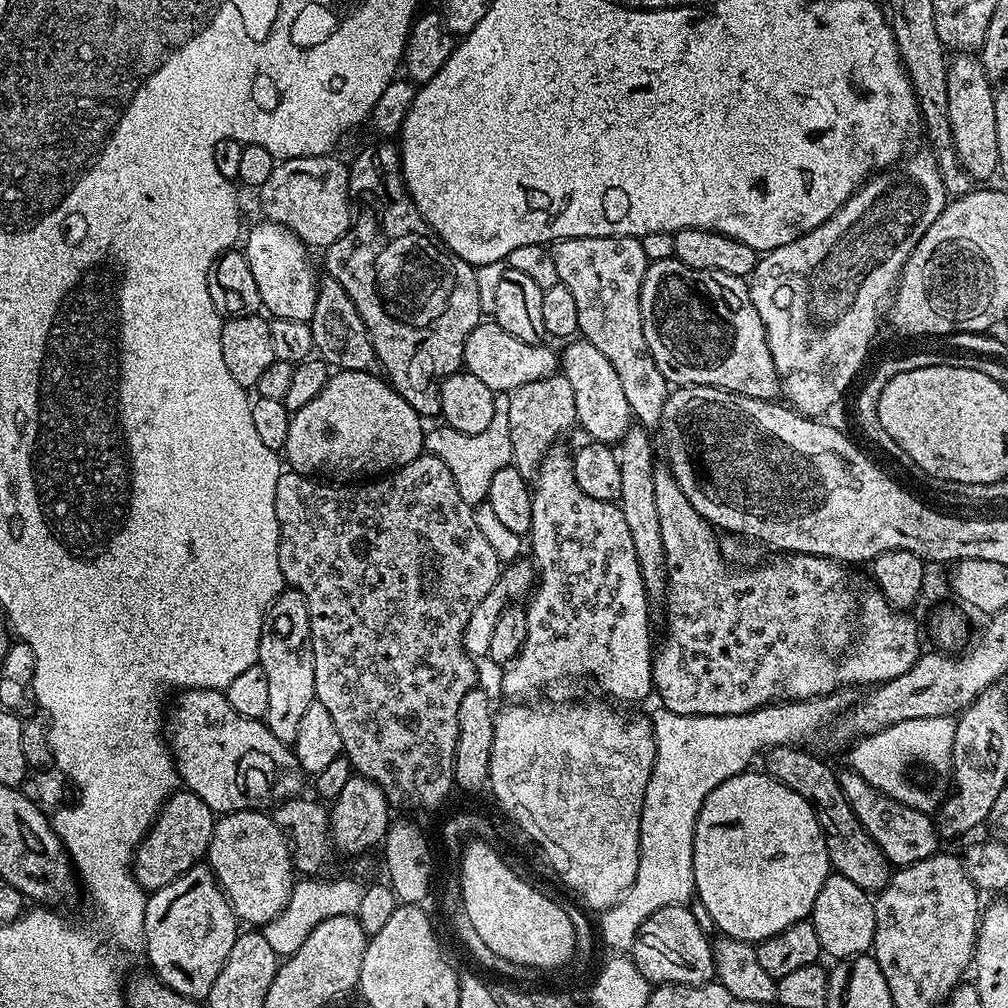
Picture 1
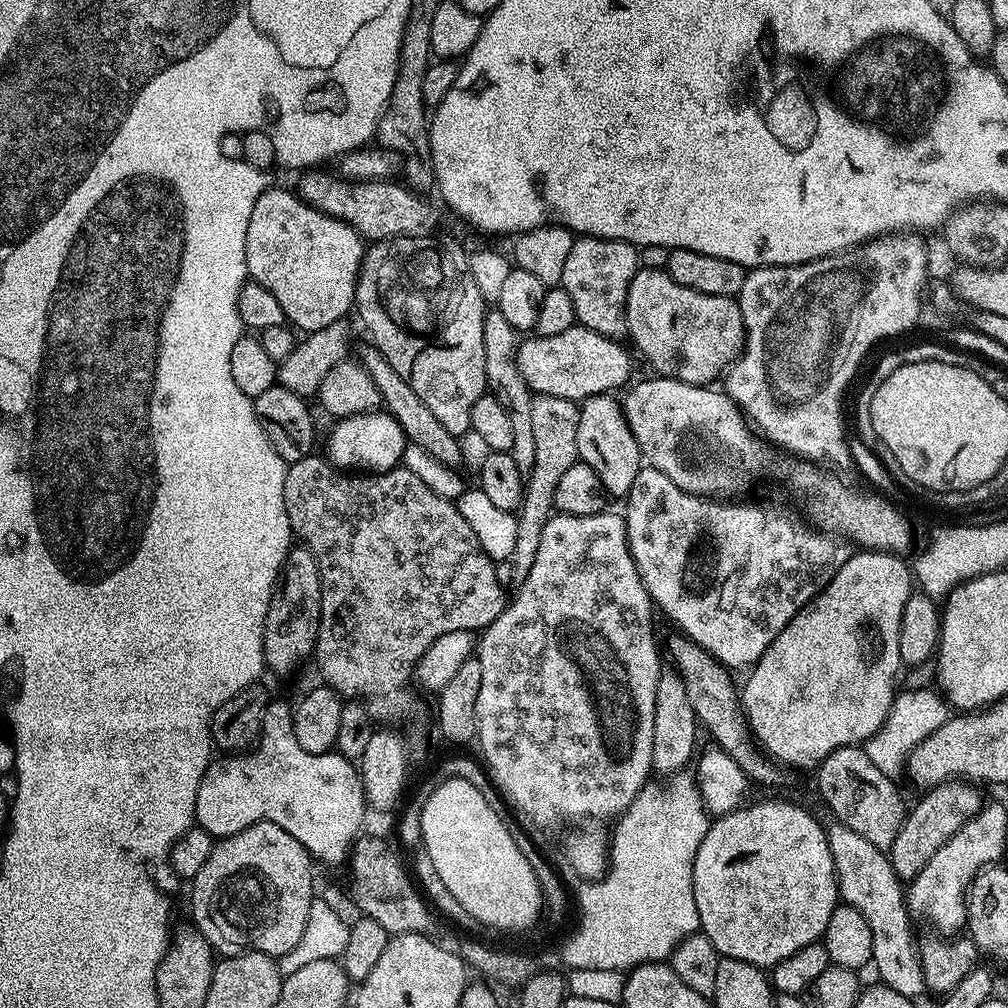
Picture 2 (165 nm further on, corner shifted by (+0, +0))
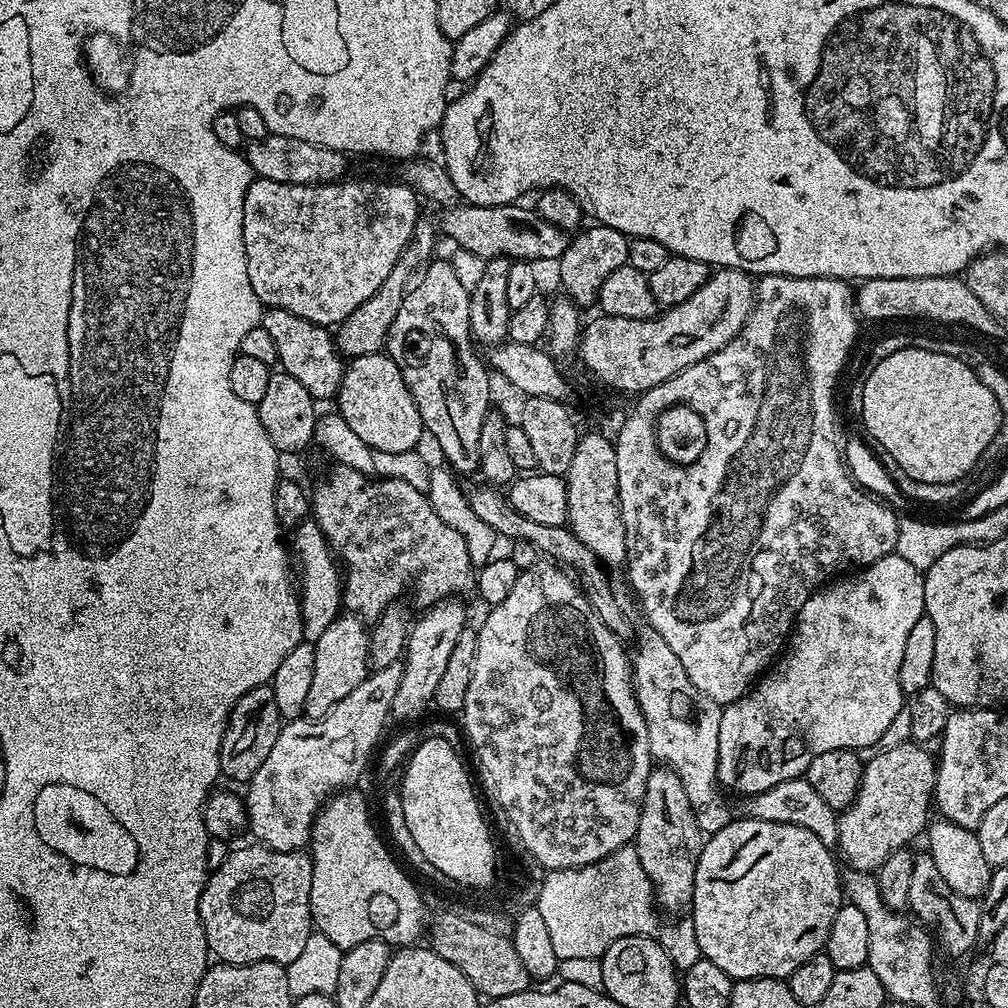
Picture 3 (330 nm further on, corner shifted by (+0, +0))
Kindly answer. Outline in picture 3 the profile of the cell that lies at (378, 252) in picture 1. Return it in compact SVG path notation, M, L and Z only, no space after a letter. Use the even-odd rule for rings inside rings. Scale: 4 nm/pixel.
M433 259L432 265L428 268L426 278L422 278L422 286L418 286L418 290L414 290L406 298L406 302L402 302L402 310L398 310L398 318L394 318L394 326L390 326L390 334L388 335L388 343L386 345L386 354L398 366L398 370L402 370L402 378L406 382L406 386L410 390L410 394L414 398L414 406L418 406L418 414L424 423L425 433L429 437L433 436L436 439L436 444L440 447L440 452L445 456L447 467L453 473L461 474L460 472L475 473L480 467L480 459L478 458L478 438L482 438L482 422L488 417L490 405L488 399L492 396L492 384L488 381L490 377L489 369L480 361L480 356L475 352L474 341L472 339L472 327L470 326L470 302L468 297L470 289L462 286L462 282L458 282L458 274L454 274L451 263L447 259Z

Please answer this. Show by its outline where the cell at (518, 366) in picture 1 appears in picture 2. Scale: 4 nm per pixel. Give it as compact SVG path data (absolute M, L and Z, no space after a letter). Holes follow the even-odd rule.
M577 326L566 330L566 334L533 335L528 339L532 340L525 344L523 341L517 347L516 365L533 393L583 402L591 396L615 393L615 388L623 389L633 379L633 353L628 353L620 340L612 340L589 328Z

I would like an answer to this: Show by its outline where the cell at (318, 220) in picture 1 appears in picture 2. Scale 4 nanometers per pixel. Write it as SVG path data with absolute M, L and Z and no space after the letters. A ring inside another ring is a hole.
M308 170L303 173L298 187L298 195L319 212L346 222L365 241L390 240L393 236L422 236L437 231L436 223L440 212L421 193L394 183L391 179L383 180L348 180L339 175L324 172L328 170Z

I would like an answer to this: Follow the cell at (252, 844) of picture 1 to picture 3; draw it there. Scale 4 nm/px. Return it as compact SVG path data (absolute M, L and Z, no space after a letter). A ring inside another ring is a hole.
M252 842L249 848L233 847L228 853L226 862L222 862L222 866L218 866L218 870L210 873L208 881L204 883L202 890L202 898L200 899L200 921L204 927L206 934L206 942L208 943L208 951L217 961L225 964L253 964L254 962L262 962L269 960L275 964L287 966L290 962L294 962L294 958L298 958L298 954L306 946L306 938L310 938L310 934L314 930L312 915L310 914L310 882L312 881L312 857L307 851L299 852L279 852L273 848L265 848L259 842Z

